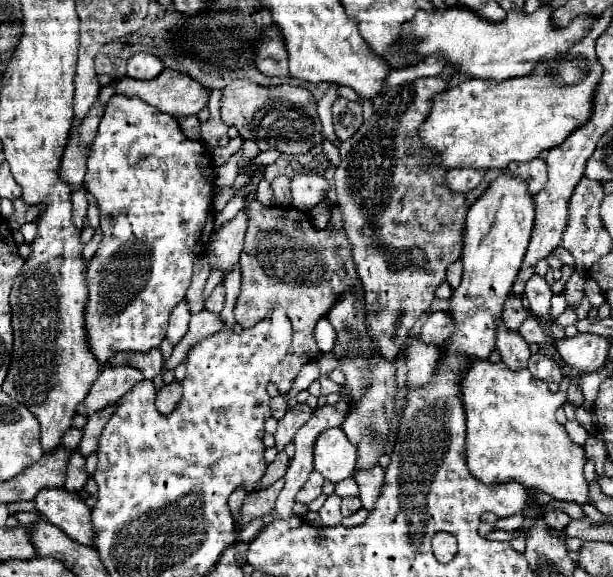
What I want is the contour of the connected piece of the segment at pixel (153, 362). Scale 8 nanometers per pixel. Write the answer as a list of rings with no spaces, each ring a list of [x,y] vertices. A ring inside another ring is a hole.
[[[153,348],[147,354],[141,354],[141,352],[117,352],[115,356],[109,358],[109,364],[115,364],[115,366],[129,364],[129,366],[141,370],[145,380],[153,380],[157,374],[163,372],[163,356],[161,356],[159,348]]]

